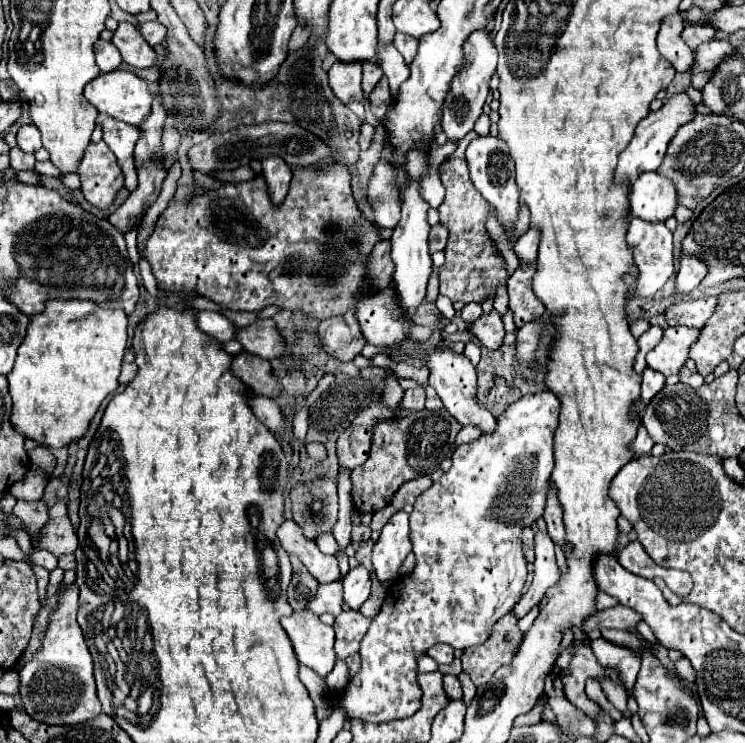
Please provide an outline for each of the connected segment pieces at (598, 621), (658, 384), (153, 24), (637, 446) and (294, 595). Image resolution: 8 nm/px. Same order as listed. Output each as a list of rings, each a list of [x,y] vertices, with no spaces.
[[[616,605],[604,611],[596,611],[594,615],[586,617],[582,627],[584,631],[592,631],[592,629],[628,629],[628,627],[636,627],[636,623],[642,617],[634,611],[628,609],[624,605]]]
[[[646,367],[642,373],[642,399],[650,401],[664,387],[664,375]]]
[[[150,21],[150,23],[140,25],[140,33],[148,41],[148,45],[152,45],[152,47],[160,45],[166,39],[166,27],[158,21]]]
[[[641,425],[638,429],[636,438],[629,445],[629,449],[634,454],[649,454],[651,453],[654,442],[650,439],[646,428]]]
[[[296,557],[292,559],[292,581],[288,585],[288,603],[292,605],[294,611],[302,611],[308,601],[316,595],[316,587],[320,585],[310,573],[308,569],[304,569],[304,565],[300,565],[300,561],[296,561]]]

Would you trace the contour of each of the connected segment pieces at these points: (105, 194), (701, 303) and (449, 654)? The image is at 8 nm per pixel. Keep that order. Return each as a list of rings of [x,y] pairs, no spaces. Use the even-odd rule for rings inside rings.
[[[104,141],[86,147],[76,173],[80,175],[86,201],[98,209],[110,209],[118,191],[124,187],[124,175]]]
[[[718,297],[682,301],[682,303],[668,307],[664,317],[668,325],[686,325],[686,327],[702,329],[706,321],[712,317],[716,305],[718,305]]]
[[[440,643],[440,645],[434,645],[434,647],[430,647],[428,649],[428,655],[438,663],[438,665],[442,665],[442,663],[452,663],[452,659],[454,659],[454,649],[450,647],[450,645],[446,645],[446,643]]]

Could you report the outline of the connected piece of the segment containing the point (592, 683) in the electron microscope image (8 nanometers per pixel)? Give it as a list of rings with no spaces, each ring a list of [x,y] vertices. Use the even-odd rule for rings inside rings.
[[[594,679],[586,681],[585,692],[589,699],[597,702],[606,711],[613,721],[618,721],[623,717],[623,713],[618,711],[606,698],[600,683]]]

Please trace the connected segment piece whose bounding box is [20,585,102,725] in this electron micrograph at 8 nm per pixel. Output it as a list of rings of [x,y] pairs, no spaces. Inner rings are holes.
[[[66,587],[60,595],[58,609],[50,615],[50,625],[42,651],[20,669],[20,697],[28,715],[48,725],[74,725],[88,721],[102,713],[96,697],[94,665],[84,641],[82,629],[76,621],[78,613],[78,587]]]

